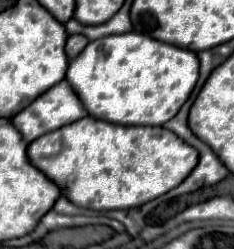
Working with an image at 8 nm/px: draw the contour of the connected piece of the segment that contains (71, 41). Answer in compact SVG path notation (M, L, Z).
M70 35L68 41L66 41L66 53L68 53L68 57L70 59L78 57L84 51L86 45L88 45L88 39L84 35Z

